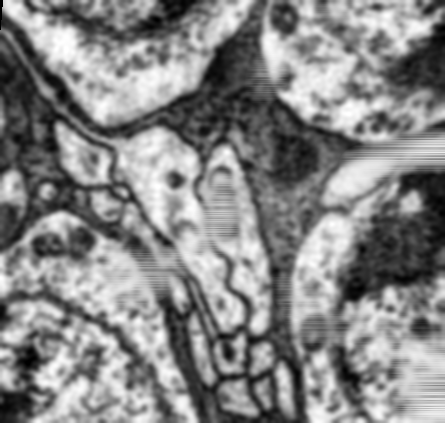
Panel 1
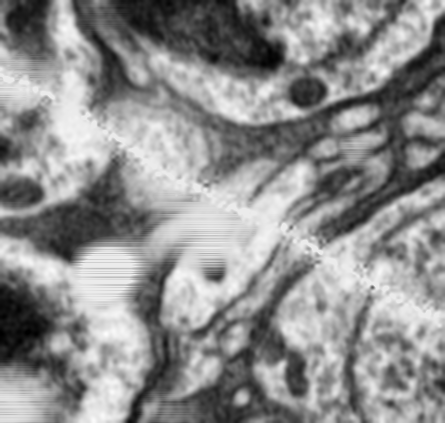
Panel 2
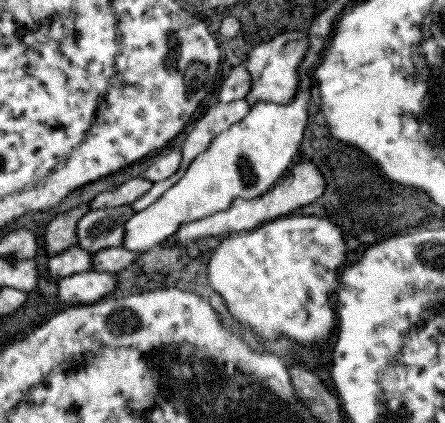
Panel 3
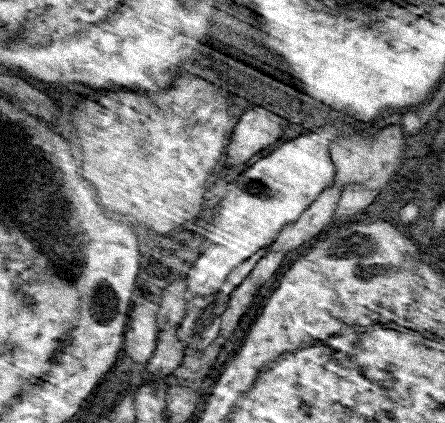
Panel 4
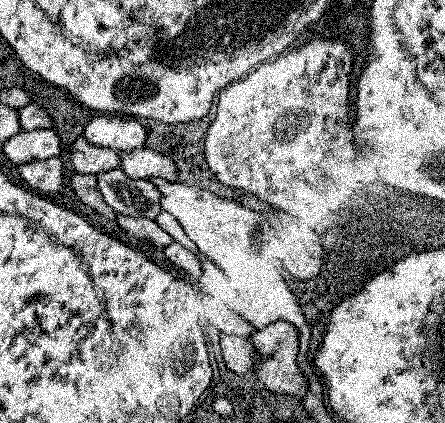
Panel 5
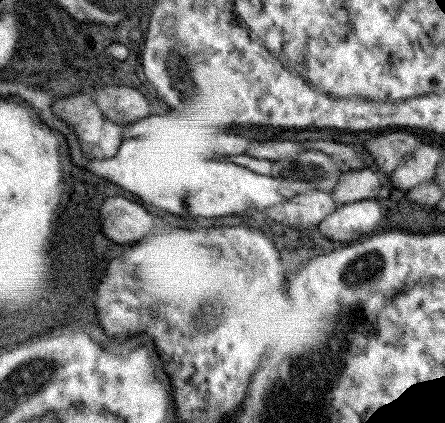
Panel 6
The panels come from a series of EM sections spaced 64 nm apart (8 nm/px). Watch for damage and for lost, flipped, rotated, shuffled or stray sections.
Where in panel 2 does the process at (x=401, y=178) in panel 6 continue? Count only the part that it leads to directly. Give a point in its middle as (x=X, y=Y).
(x=415, y=126)

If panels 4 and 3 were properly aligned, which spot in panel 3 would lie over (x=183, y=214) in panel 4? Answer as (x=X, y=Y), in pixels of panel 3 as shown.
(x=218, y=250)

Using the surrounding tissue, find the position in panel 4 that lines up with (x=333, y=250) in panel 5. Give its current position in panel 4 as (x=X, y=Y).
(x=260, y=92)

